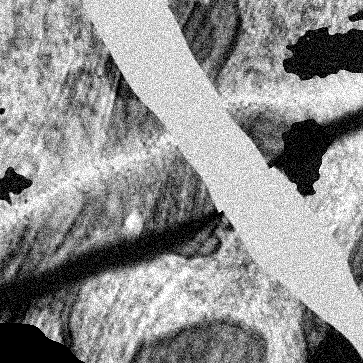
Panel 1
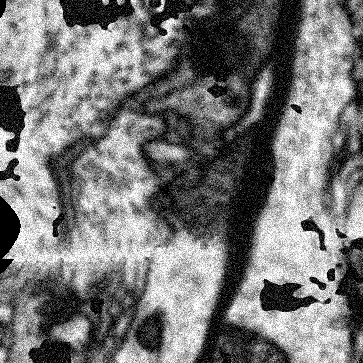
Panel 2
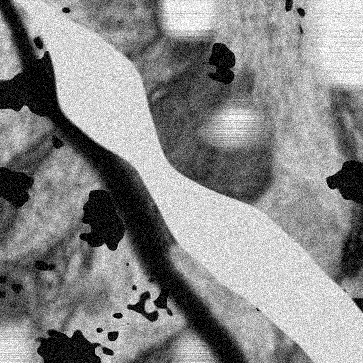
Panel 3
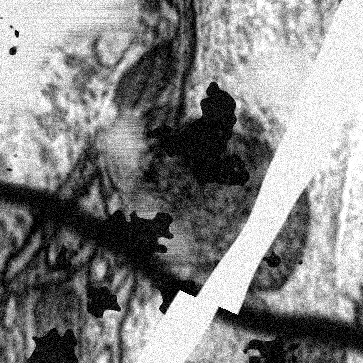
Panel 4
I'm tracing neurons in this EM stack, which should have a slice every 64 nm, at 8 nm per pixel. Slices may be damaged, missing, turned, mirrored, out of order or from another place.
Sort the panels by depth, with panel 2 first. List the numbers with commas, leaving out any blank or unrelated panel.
2, 3, 4, 1

